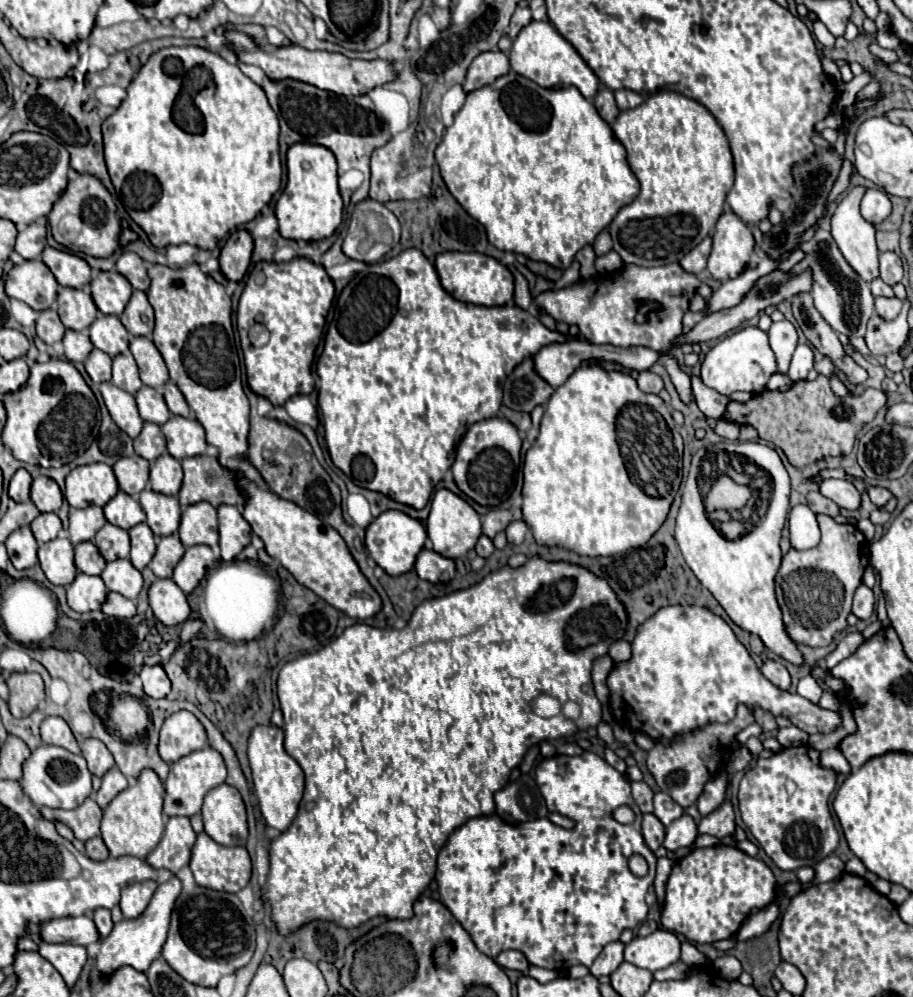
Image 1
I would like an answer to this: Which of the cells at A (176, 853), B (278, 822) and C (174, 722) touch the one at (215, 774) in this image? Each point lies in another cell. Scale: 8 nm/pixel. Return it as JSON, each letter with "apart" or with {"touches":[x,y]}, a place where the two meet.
{"A":{"touches":[178,815]},"B":"apart","C":{"touches":[188,753]}}

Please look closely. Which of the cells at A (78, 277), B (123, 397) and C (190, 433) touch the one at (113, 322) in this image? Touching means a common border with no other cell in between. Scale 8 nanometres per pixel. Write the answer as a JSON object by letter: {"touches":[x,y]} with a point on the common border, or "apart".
{"A":"apart","B":"apart","C":"apart"}

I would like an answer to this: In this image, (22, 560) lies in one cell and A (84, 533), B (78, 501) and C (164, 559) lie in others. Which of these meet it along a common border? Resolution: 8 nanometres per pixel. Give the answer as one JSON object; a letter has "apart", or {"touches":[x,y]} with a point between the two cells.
{"A":"apart","B":"apart","C":"apart"}

